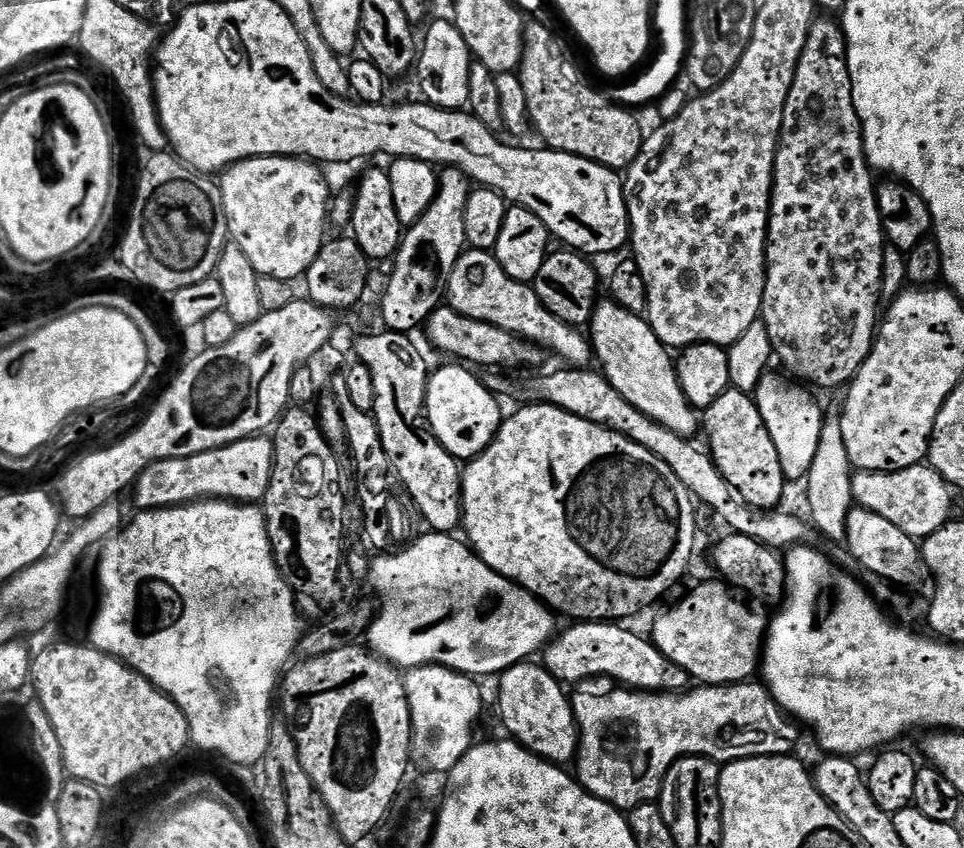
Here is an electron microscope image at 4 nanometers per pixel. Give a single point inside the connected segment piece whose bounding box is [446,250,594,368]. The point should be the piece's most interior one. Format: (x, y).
(478, 288)

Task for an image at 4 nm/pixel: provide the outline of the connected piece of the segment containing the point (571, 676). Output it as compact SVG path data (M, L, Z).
M576 622L571 625L573 628L568 628L559 633L549 643L548 647L543 649L542 657L544 656L544 660L542 659L543 667L547 668L548 673L550 673L551 676L556 677L557 680L563 682L565 685L568 686L580 686L583 685L585 682L592 682L592 679L595 678L595 676L609 676L610 679L612 679L612 682L615 682L617 685L623 686L625 688L630 688L633 690L643 690L645 692L674 692L679 693L681 690L687 689L690 684L690 677L687 672L684 672L682 670L682 666L678 666L674 662L670 662L669 660L664 657L663 654L661 654L658 649L656 649L656 645L652 643L651 639L645 638L644 640L642 637L639 636L636 632L631 632L630 629L624 628L628 626L621 626L619 623L616 622Z

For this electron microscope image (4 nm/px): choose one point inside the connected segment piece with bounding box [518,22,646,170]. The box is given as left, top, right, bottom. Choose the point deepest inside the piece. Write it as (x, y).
(571, 117)

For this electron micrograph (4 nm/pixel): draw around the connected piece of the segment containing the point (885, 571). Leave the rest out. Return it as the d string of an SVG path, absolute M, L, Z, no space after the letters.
M859 506L853 507L846 522L846 547L857 565L864 572L873 572L897 586L916 584L920 575L925 575L922 548L913 537L907 536L894 522L882 518L882 514L874 514Z

